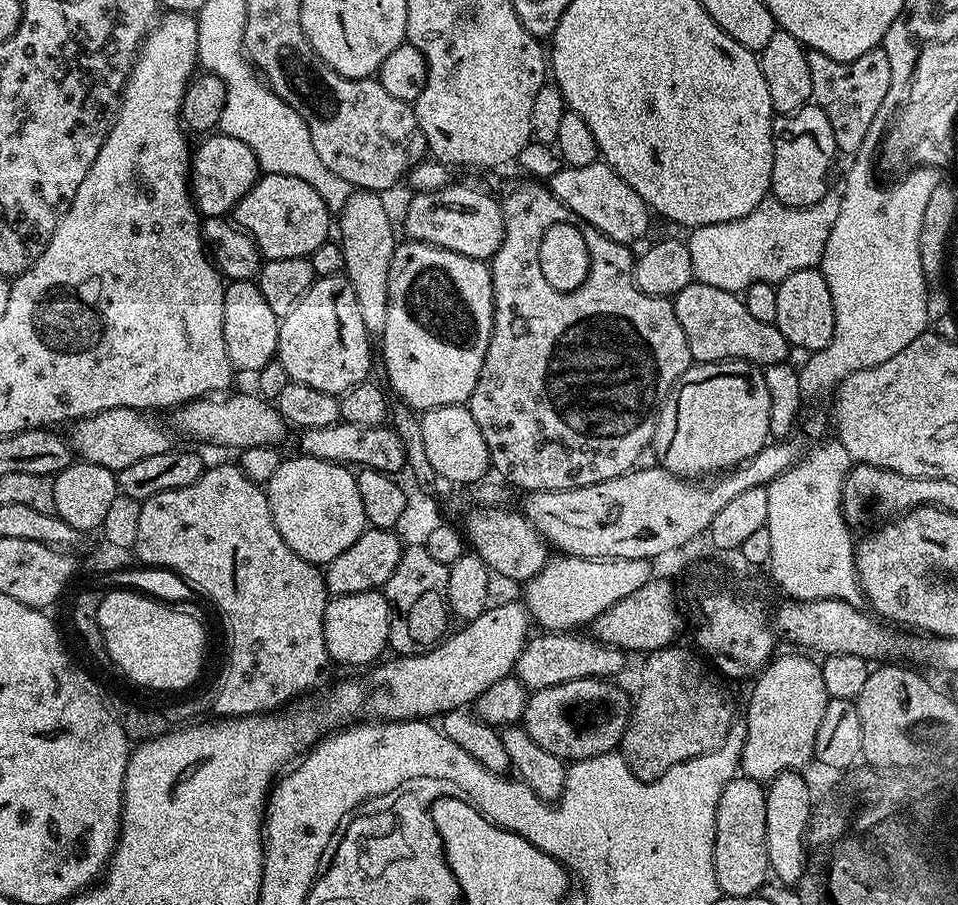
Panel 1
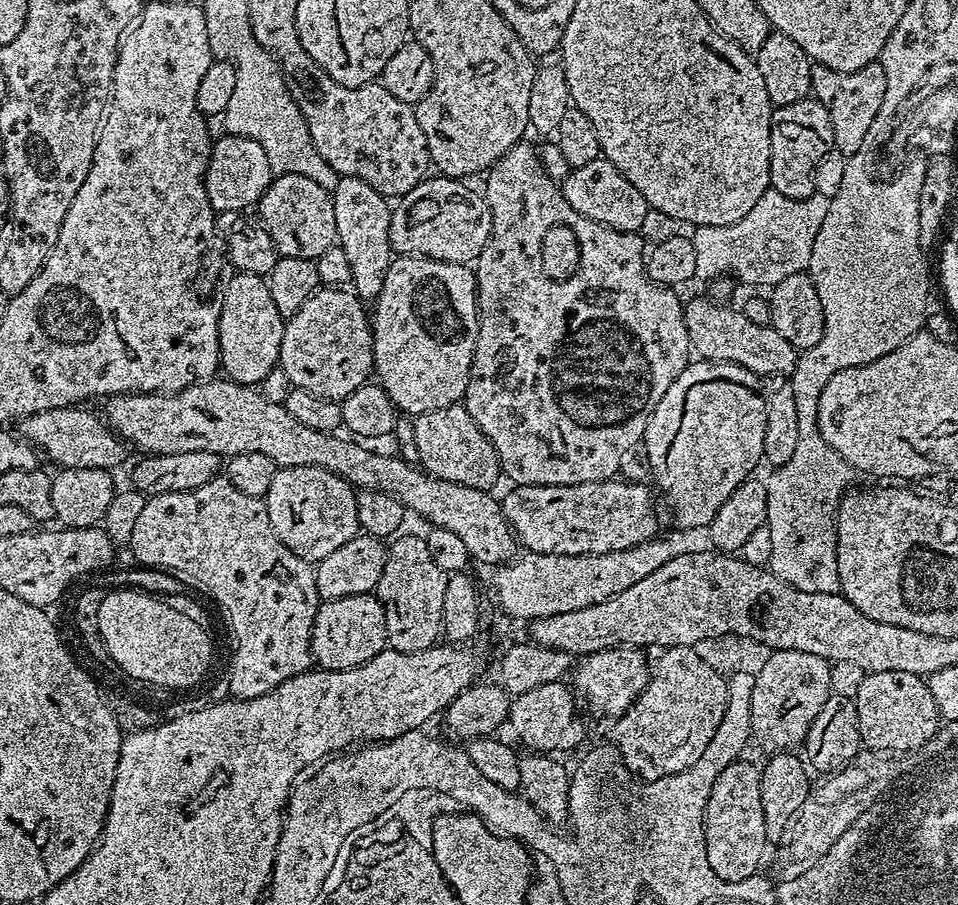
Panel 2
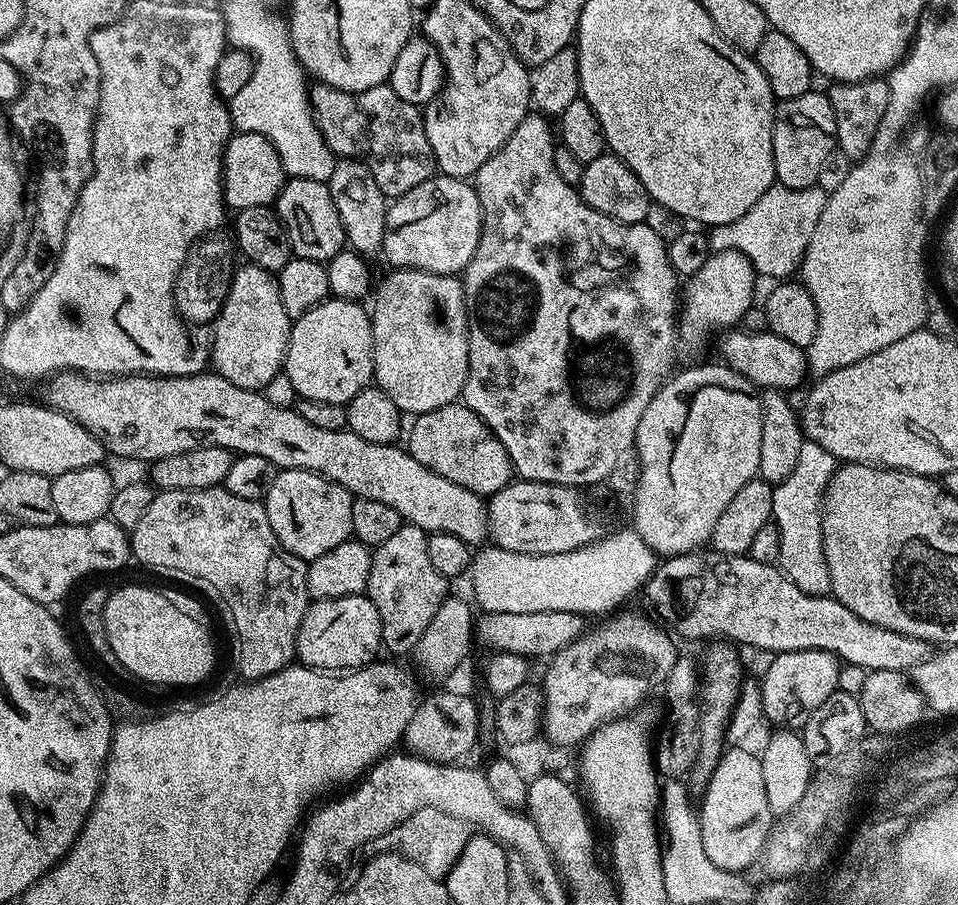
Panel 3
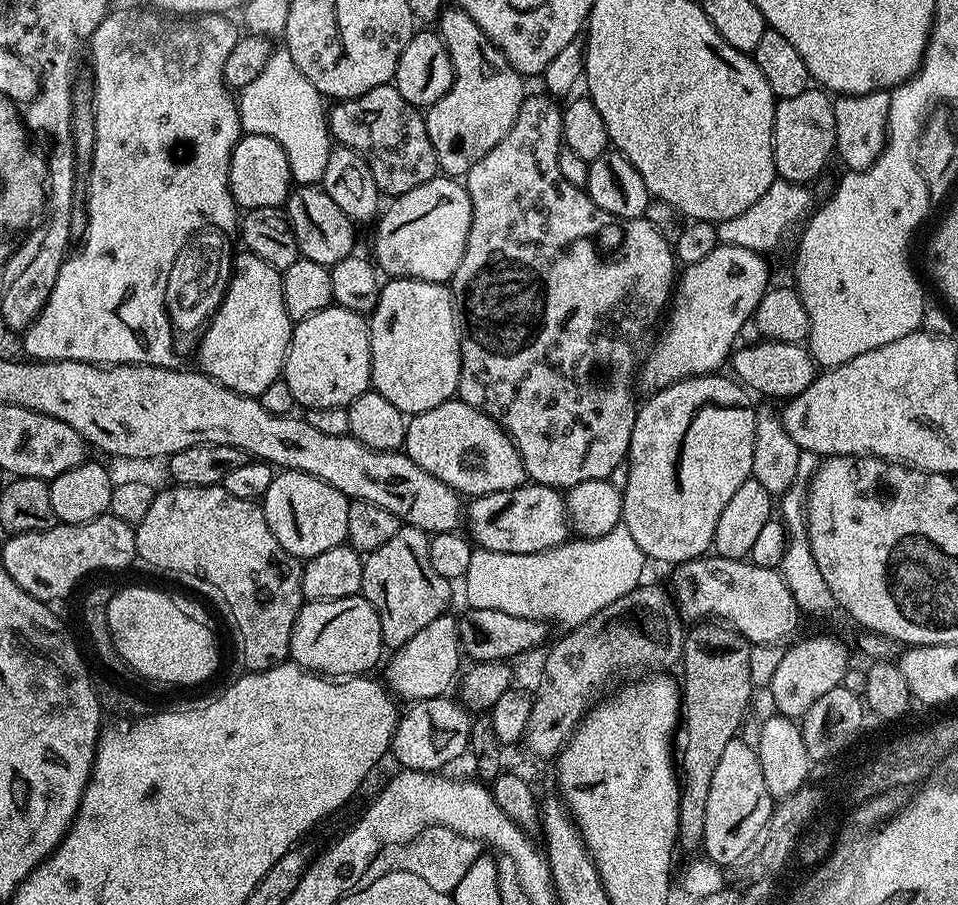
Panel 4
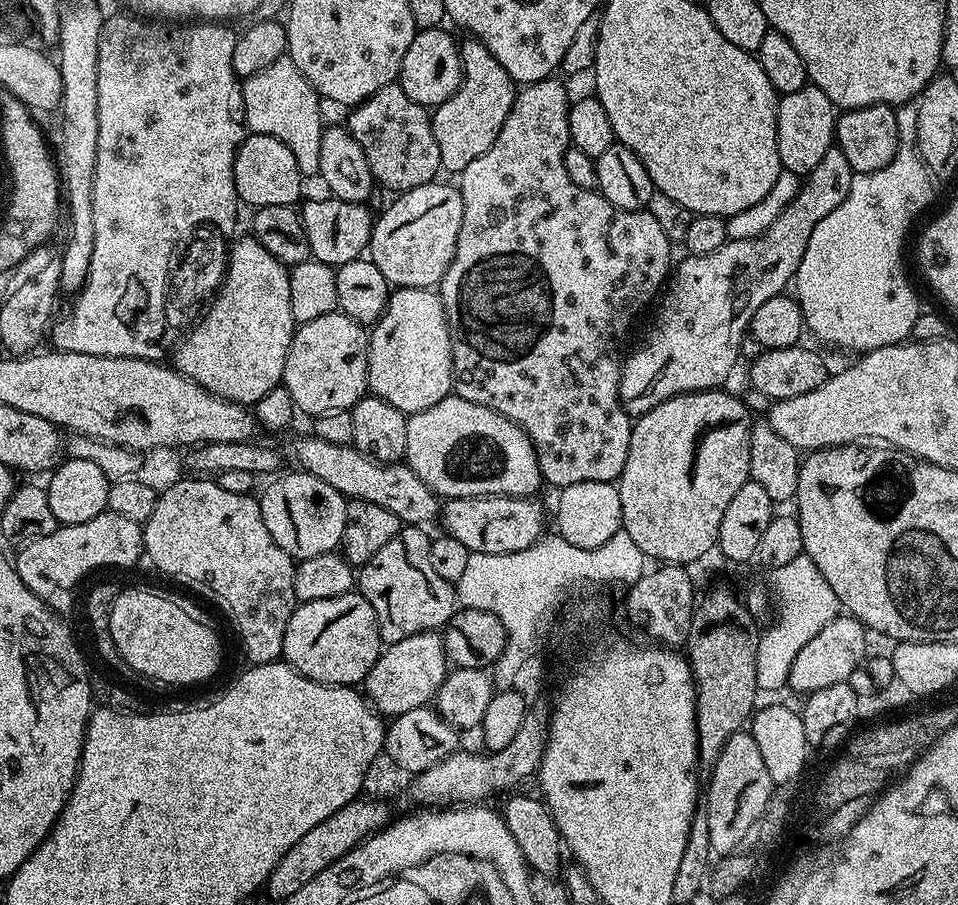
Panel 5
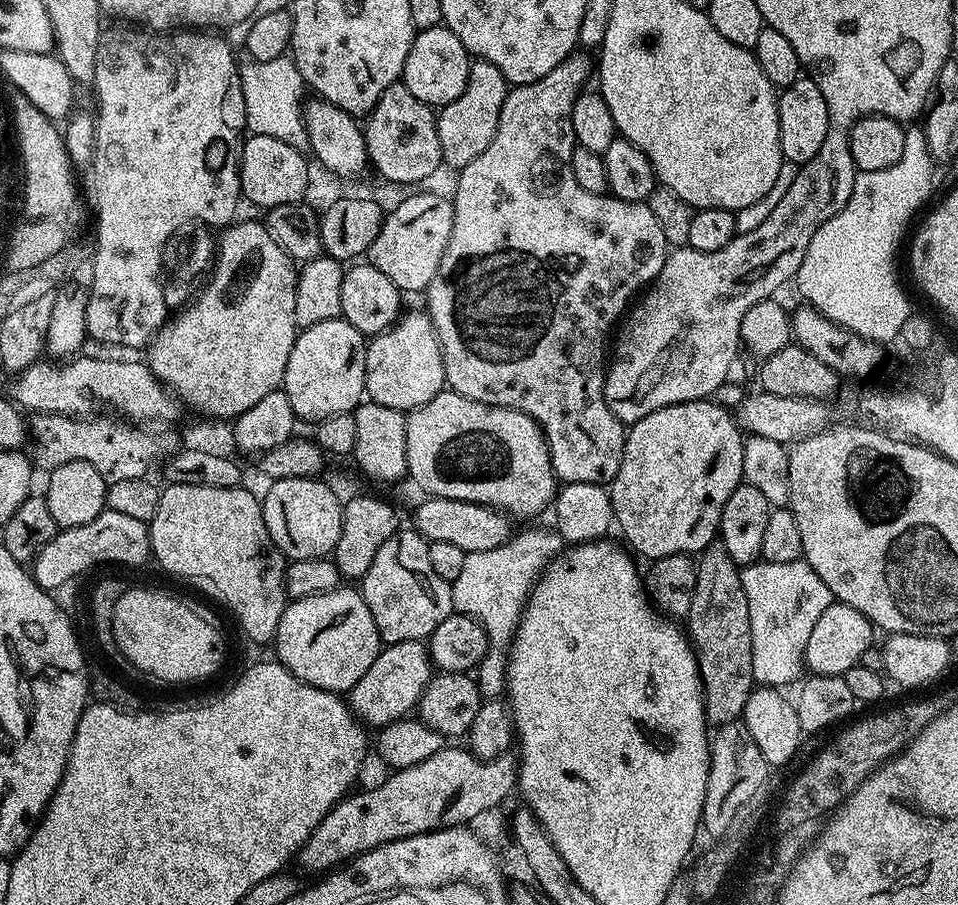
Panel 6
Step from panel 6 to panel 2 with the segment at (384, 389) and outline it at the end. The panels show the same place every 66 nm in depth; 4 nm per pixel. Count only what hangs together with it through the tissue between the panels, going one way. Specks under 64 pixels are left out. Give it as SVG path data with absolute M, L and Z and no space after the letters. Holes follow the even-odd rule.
M397 255L392 261L392 265L386 270L386 278L382 282L382 290L378 298L374 301L374 308L370 316L372 326L372 363L374 365L375 379L390 394L390 398L396 404L401 413L409 412L412 418L421 416L423 412L433 412L442 410L451 404L458 404L463 401L464 391L468 385L468 376L472 372L472 359L476 349L476 339L478 338L478 302L476 301L476 273L469 265L451 264L441 260L431 260L429 256L401 256Z

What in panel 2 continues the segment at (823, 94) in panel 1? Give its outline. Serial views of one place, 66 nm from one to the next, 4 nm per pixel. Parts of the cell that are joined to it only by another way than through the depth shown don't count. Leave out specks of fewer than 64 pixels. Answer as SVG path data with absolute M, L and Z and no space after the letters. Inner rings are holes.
M879 62L862 66L853 72L835 72L826 66L813 63L811 95L826 106L830 114L830 126L834 126L834 148L838 153L851 154L859 150L878 110L882 110L882 98L886 98L886 70Z

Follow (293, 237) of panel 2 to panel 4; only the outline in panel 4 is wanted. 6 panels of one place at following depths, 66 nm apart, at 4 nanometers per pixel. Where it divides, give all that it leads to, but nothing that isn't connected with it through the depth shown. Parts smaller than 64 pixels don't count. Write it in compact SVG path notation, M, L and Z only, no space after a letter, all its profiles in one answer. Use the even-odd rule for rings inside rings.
M300 186L289 192L286 215L303 259L331 266L342 258L353 255L357 225L349 216L342 214L342 210L338 210L338 202L327 196L323 187Z

